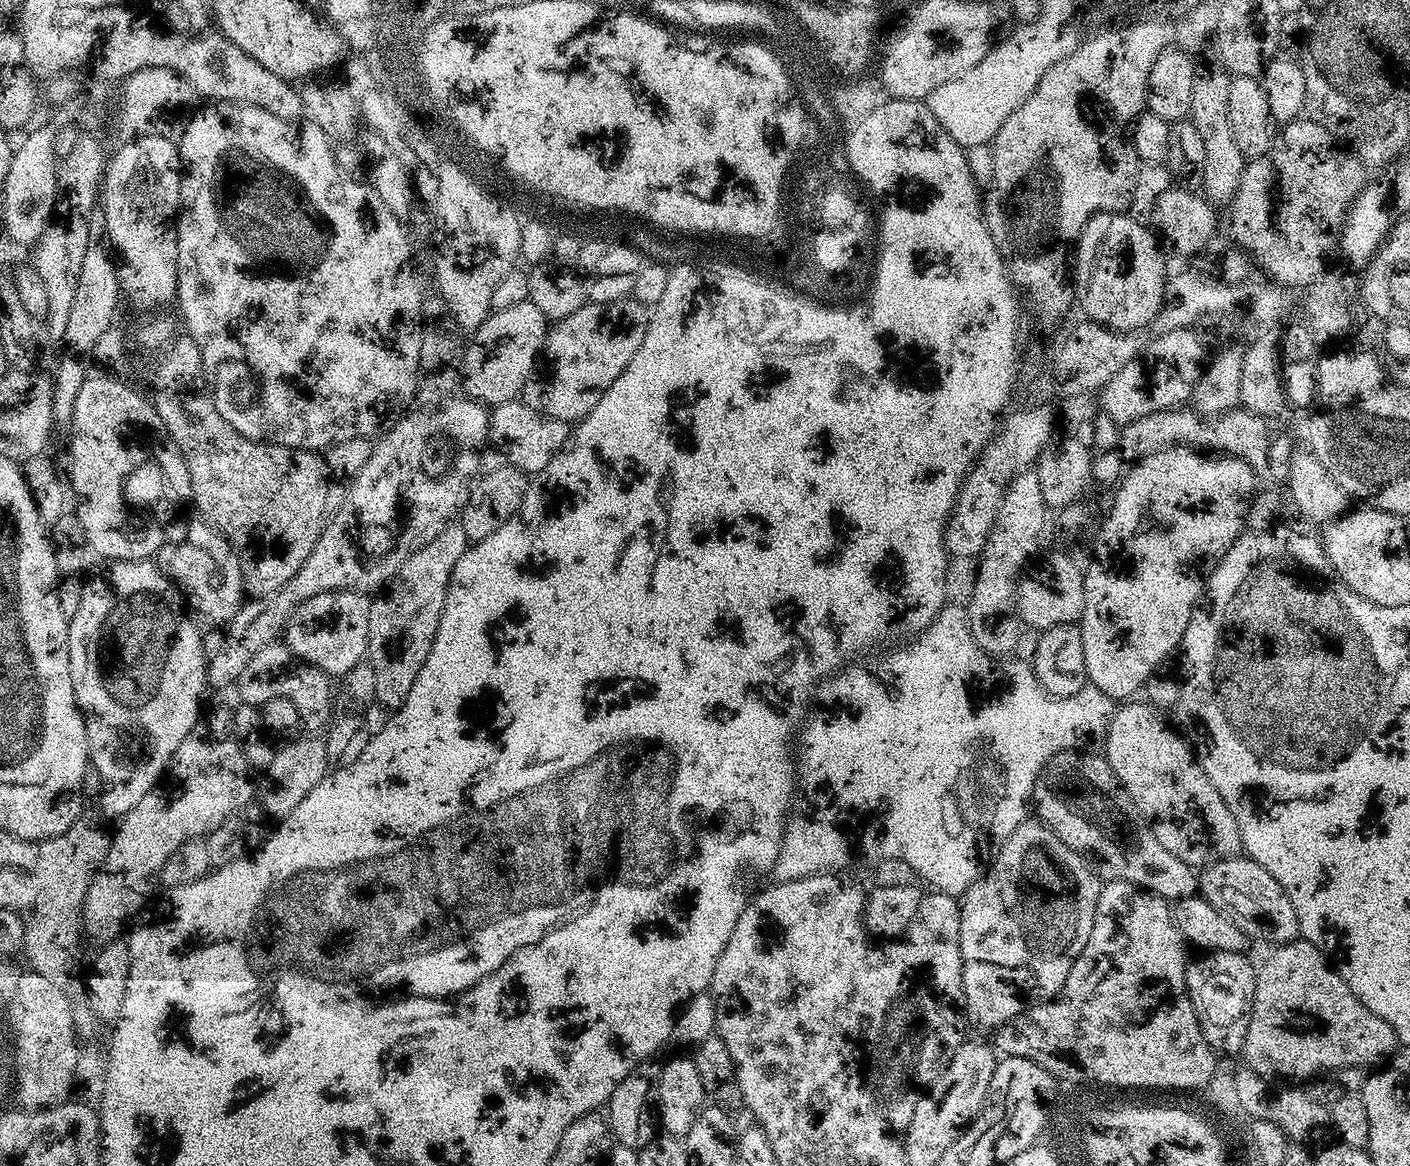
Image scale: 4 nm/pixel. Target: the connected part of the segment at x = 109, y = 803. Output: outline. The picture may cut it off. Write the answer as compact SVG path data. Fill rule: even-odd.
M151 559L118 560L109 563L107 567L108 573L105 576L84 580L82 603L68 621L68 649L70 650L70 682L74 686L74 698L78 702L80 712L84 715L90 763L98 766L98 774L102 774L102 790L98 803L106 815L119 818L134 810L134 806L138 806L138 802L142 802L142 798L146 798L146 794L150 794L150 790L161 783L162 777L168 771L168 765L172 763L174 750L178 750L182 738L186 738L186 734L190 734L197 720L201 719L200 699L204 696L204 688L206 689L206 653L201 629L186 615L186 605L180 591L175 588L171 580L164 577L157 564Z

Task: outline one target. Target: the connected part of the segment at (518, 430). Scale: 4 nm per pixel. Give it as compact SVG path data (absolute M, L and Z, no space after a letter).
M520 398L495 405L495 407L491 409L488 418L488 444L490 448L493 448L493 450L504 459L501 461L503 461L507 467L518 468L525 474L540 472L542 466L546 466L546 462L550 462L550 458L554 458L554 454L558 454L564 449L564 443L568 441L569 435L569 421L550 418L546 414L542 414L538 410L526 406L523 399Z

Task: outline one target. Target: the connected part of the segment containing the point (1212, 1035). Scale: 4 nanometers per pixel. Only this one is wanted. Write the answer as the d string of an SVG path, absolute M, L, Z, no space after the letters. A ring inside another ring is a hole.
M1204 952L1189 963L1184 971L1184 991L1188 1000L1194 1006L1194 1014L1198 1018L1198 1026L1212 1047L1213 1052L1224 1056L1239 1057L1244 1051L1246 1030L1250 1030L1250 1014L1254 1006L1254 986L1256 985L1255 963L1251 964L1249 958L1242 952Z

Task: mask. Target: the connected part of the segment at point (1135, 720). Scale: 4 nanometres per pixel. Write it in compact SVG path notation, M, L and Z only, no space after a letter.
M1124 702L1113 711L1112 720L1108 724L1108 733L1102 741L1102 755L1108 761L1110 770L1118 778L1118 782L1130 794L1134 806L1146 818L1150 830L1154 830L1154 838L1174 854L1174 858L1182 858L1190 867L1197 870L1212 864L1215 860L1225 860L1241 851L1240 835L1234 822L1234 814L1230 814L1230 806L1222 802L1222 794L1214 790L1214 782L1202 770L1193 745L1175 727L1171 728L1163 720L1161 713L1147 702Z

